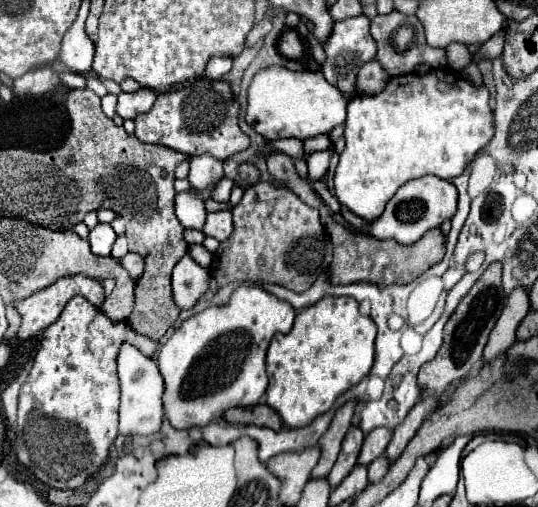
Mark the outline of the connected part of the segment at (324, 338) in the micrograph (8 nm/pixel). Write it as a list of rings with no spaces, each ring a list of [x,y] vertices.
[[[326,296],[320,302],[304,308],[296,314],[294,326],[288,334],[276,334],[270,342],[266,356],[266,372],[270,378],[266,390],[266,404],[274,408],[288,428],[304,428],[316,416],[328,412],[334,400],[366,378],[374,366],[374,340],[376,324],[372,318],[358,312],[358,304],[352,298]]]

